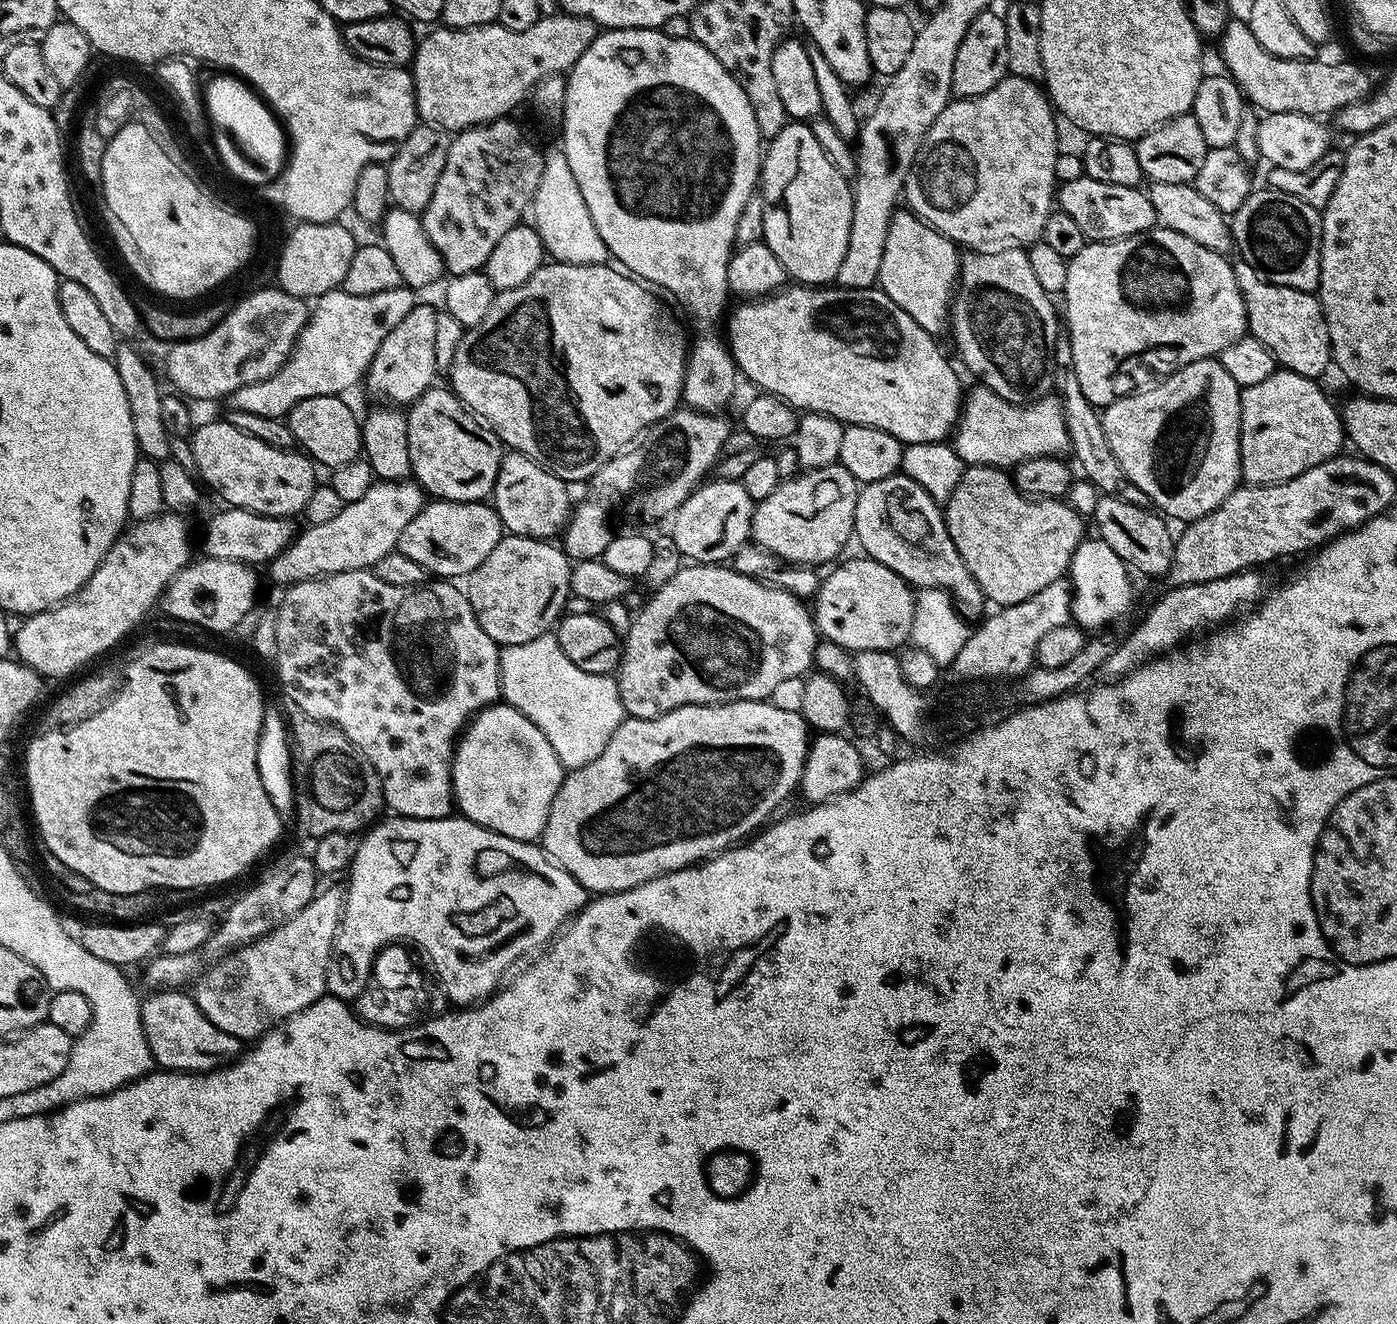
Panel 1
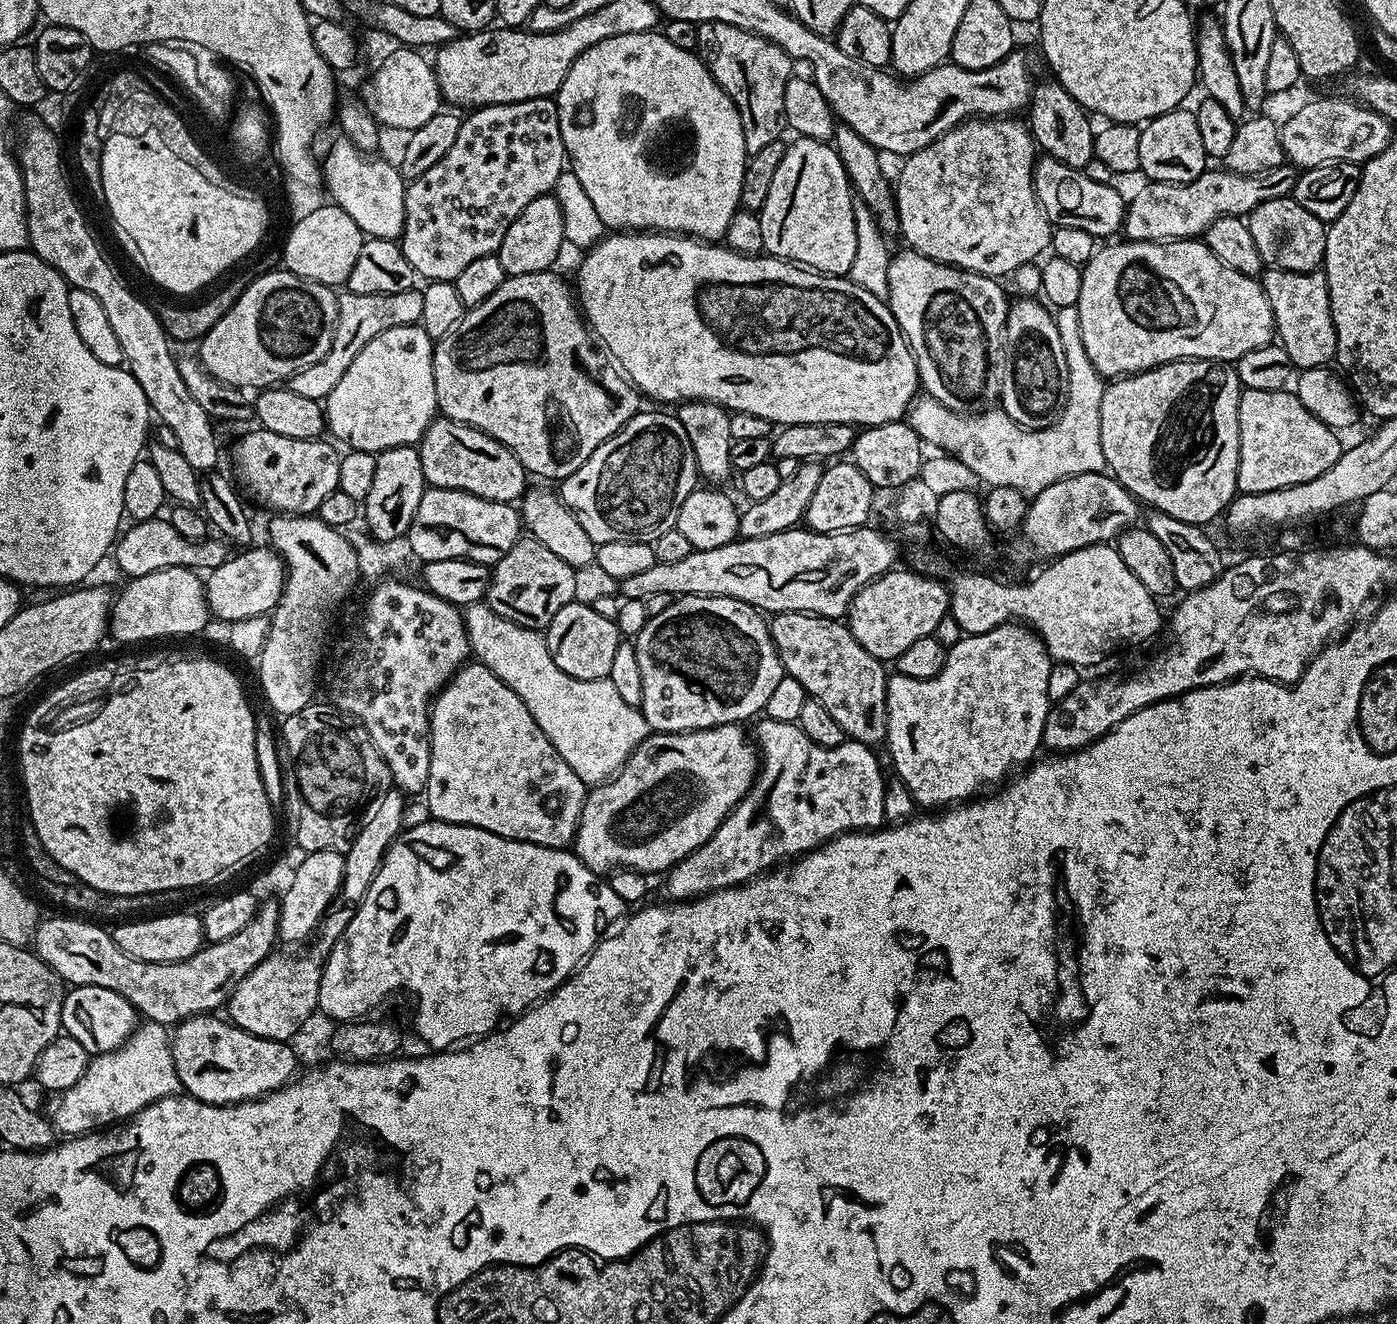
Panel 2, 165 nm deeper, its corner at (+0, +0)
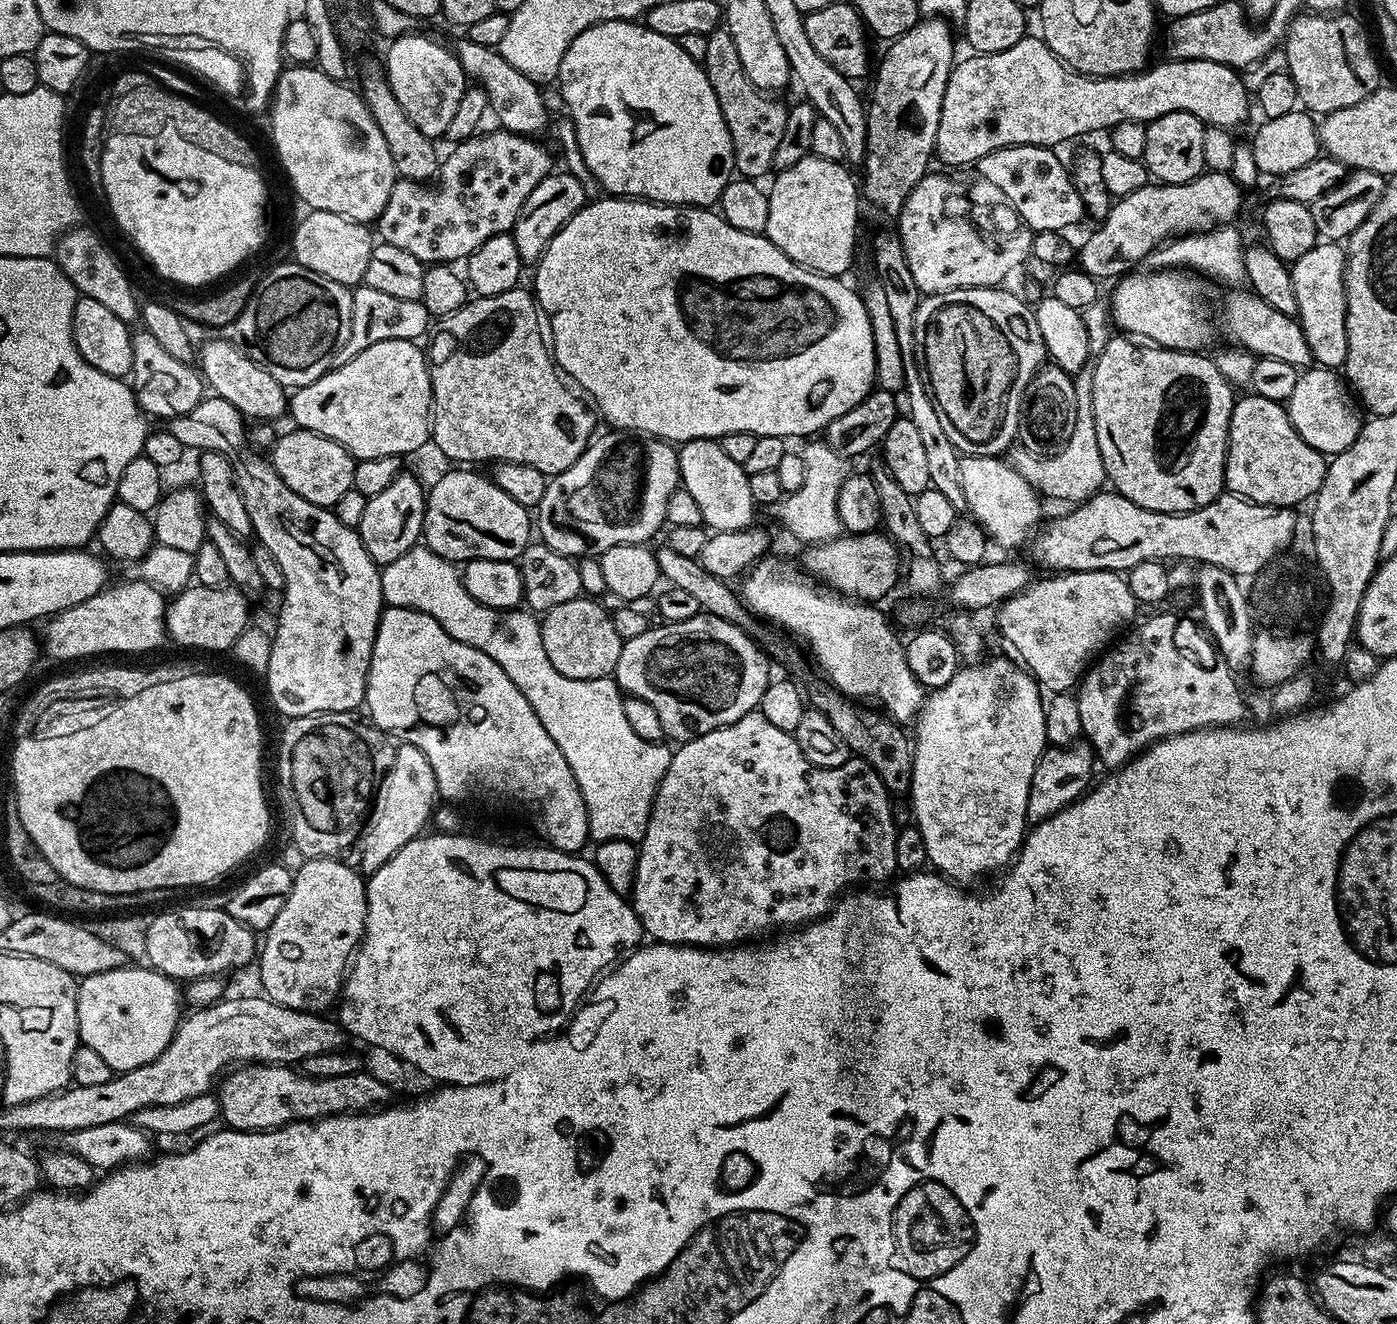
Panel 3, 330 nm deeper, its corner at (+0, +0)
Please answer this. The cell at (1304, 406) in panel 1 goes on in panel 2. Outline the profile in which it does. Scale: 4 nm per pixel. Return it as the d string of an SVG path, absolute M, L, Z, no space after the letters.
M1244 388L1238 402L1240 457L1237 489L1241 493L1282 490L1326 474L1338 462L1342 443L1337 429L1322 422L1302 404L1295 391Z

